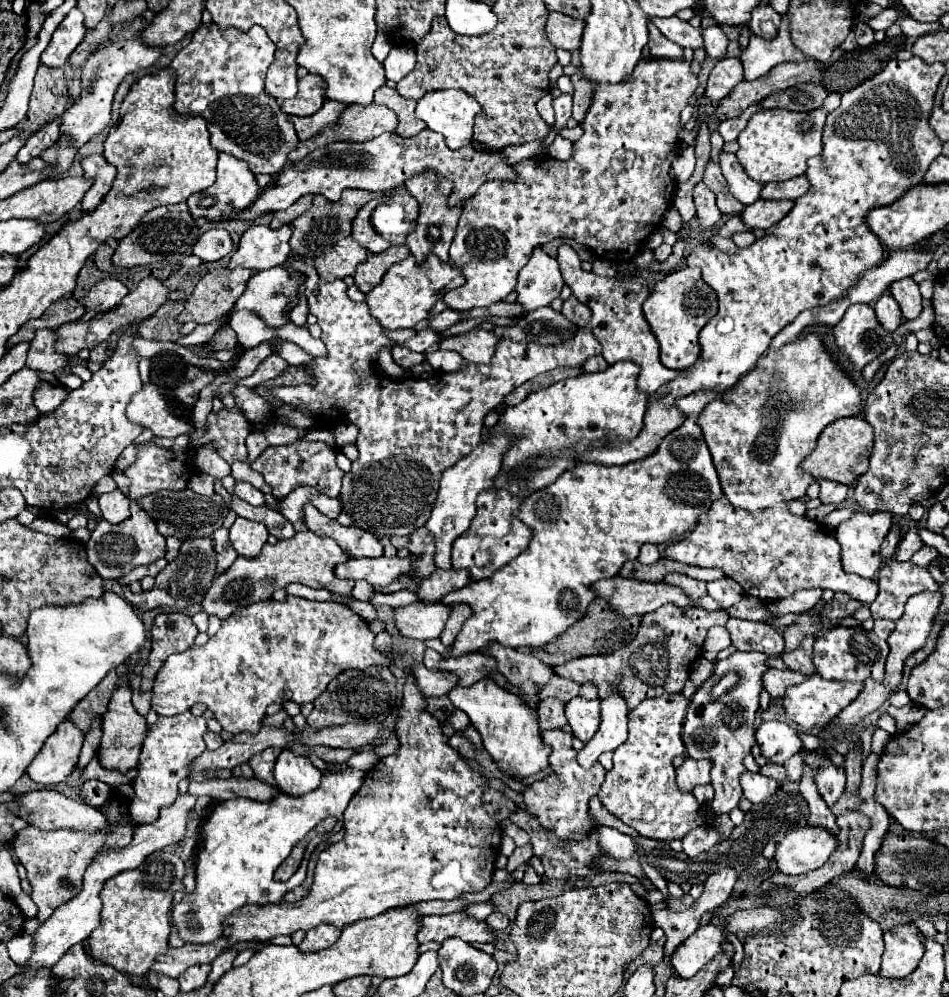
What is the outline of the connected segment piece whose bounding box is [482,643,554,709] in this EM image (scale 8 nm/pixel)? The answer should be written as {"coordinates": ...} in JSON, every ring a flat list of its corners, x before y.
{"coordinates":[[492,643,490,647,482,649,484,653,490,653,498,661,498,671,516,687,522,689,522,697,530,703,530,707,538,707,536,693,542,689,548,679,554,675,552,667,544,665,534,655,524,655,512,647,502,647,498,643]]}

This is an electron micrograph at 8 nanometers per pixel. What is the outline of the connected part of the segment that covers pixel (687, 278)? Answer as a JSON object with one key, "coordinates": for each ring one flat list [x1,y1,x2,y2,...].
{"coordinates":[[684,267,682,271,674,271,656,283,652,295,642,305,644,317,660,343,660,361,668,369,684,371,690,367,700,355,698,331,712,319,718,309,718,299,706,283,702,283,702,275,698,275,698,267]]}

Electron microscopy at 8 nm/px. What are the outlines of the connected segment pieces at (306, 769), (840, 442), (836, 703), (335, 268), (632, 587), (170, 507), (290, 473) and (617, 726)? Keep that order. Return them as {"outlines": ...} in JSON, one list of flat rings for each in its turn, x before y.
{"outlines":[[[284,749,276,759,274,779,280,791,288,795,306,795,320,785,322,773,312,765,308,755,298,755,290,749]],[[844,417,830,423,822,435,818,437,816,449,802,461,802,469,812,477,838,481,844,485,852,485,860,475,868,471,868,459,874,443,872,427,862,417]],[[814,673,814,675,810,675,810,679,804,679,800,685,786,689,786,697,784,697,786,717,792,719,802,731,810,729,810,727,822,727,828,721,832,721,838,715,838,711,842,711,842,707,850,705,858,697,862,687,864,687,862,683,826,681,818,673]],[[354,237,340,239,334,247,326,249,324,255,318,255,314,259,314,267,320,275,320,281,334,281,344,279,346,275,352,275,356,271,356,265,366,261,368,251,362,249]],[[616,575,616,577,610,577,610,579,604,579,604,581,594,583,594,591,598,593,598,597,606,599,606,601,610,603,610,607,612,607,616,613,626,615,626,617,630,617,630,615,646,615,646,613,650,613,650,611,654,611,654,609,666,605,666,603,674,603,674,605,680,607,680,609,690,609,690,607,702,607,702,609,706,609,706,611,718,611,718,609,722,609,720,603,714,601,710,595,704,595,702,599,692,601,680,587,672,587,672,585,664,583,664,581,646,583,646,581,626,579,626,577]],[[190,489,160,491,154,495,146,495,144,499,138,501,138,505,156,521,158,531,164,537,178,537,180,541,196,539,196,537,210,537,218,527,222,527,224,517,228,515,228,507,218,493,214,493,212,497,202,497]],[[296,441,290,445,268,447,254,463,250,463,254,471,262,473,264,481,272,487,272,495,276,499,284,499,298,485,312,485,328,497,337,498,342,487,344,473,336,465,336,451,320,441]],[[614,693,606,699,602,699,600,705,602,705,600,729,584,745,584,749,578,751,578,757,576,757,578,763,584,769,592,767,602,753,618,749,626,741,626,735,628,735,628,729,626,729,626,723,628,723,626,701,618,693]]]}

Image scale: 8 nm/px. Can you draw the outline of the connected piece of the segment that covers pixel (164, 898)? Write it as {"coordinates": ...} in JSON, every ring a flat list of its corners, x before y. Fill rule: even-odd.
{"coordinates":[[166,851,152,853,140,867,122,871,108,879,100,891,102,899,102,923,90,933,88,947,92,959,112,965,120,973,146,975,156,955,166,953,170,935,170,903,174,887,184,887,182,877,186,875,184,861]]}

